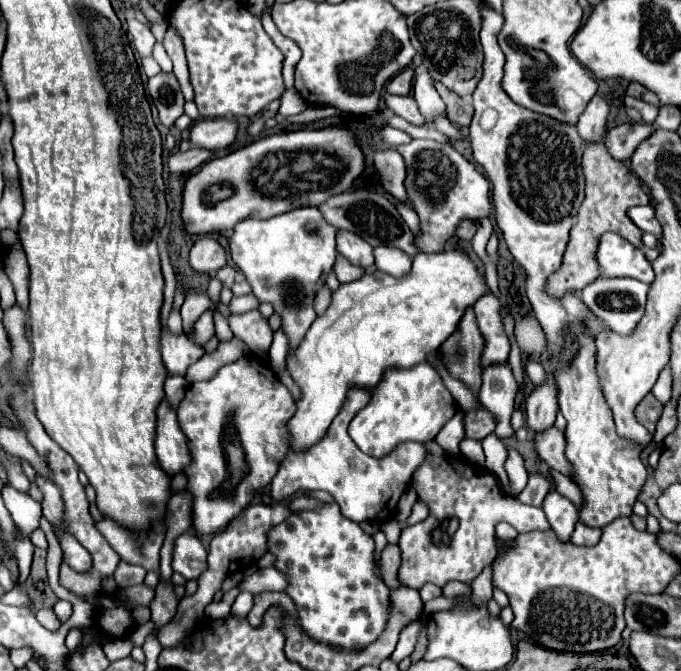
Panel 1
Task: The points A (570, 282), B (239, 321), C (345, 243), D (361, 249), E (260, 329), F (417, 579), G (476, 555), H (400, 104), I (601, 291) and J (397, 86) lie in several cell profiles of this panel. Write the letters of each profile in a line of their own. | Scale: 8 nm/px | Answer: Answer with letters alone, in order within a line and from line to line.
A
B E
C D
F G
H
I
J

